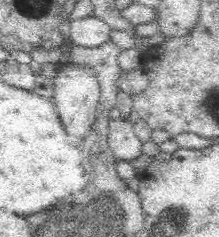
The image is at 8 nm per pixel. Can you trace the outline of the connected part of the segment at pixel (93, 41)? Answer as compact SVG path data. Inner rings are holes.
M87 16L71 22L70 45L98 48L111 41L111 28L102 20Z

